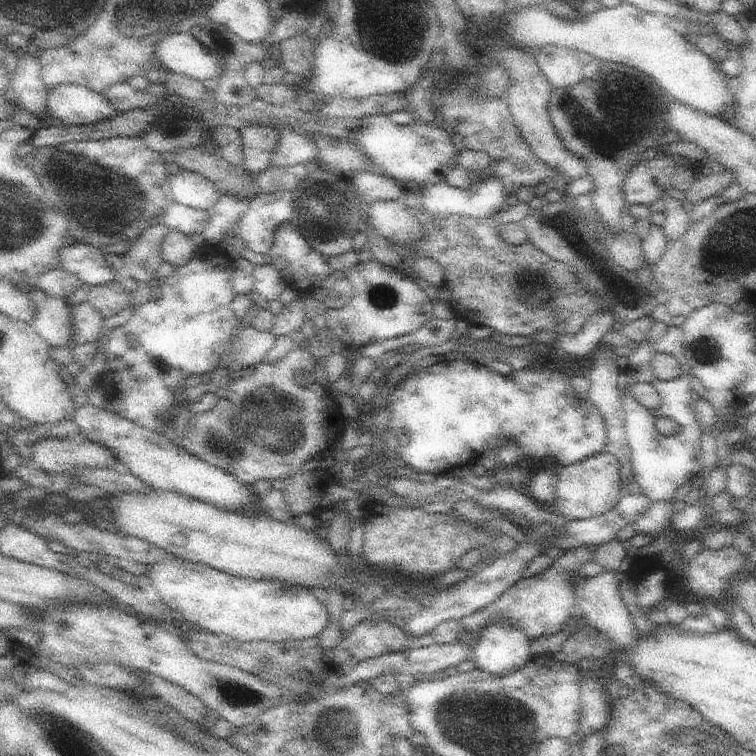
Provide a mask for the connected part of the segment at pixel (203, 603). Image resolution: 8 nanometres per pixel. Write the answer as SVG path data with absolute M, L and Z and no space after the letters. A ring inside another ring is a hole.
M180 558L156 562L148 566L148 569L148 578L166 606L177 611L186 620L198 624L202 630L206 629L214 634L240 641L288 642L320 636L330 622L326 605L312 594L310 588L292 586L268 578L238 580L232 574L202 564L190 564Z

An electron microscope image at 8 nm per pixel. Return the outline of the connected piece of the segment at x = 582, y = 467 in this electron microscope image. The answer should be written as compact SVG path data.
M608 450L559 469L554 509L569 519L591 519L612 510L623 497L620 460Z

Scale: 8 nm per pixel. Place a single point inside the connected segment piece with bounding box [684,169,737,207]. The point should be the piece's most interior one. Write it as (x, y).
(712, 185)

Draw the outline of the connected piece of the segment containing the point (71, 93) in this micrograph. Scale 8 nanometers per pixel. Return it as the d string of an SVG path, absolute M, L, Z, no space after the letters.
M66 84L47 90L47 111L66 125L92 125L115 118L120 110L103 93Z

